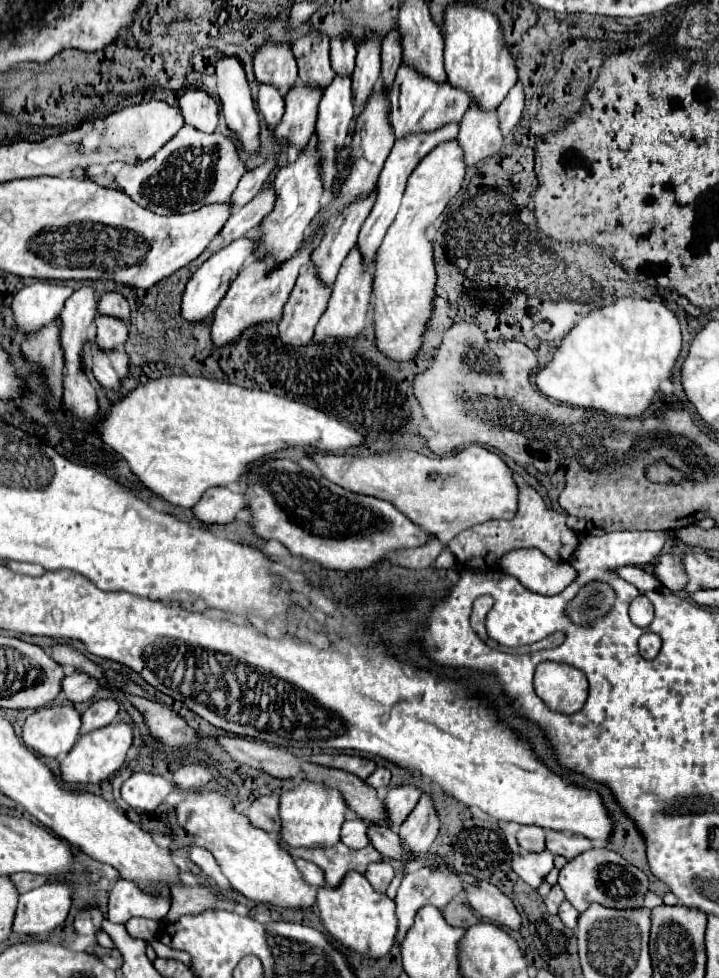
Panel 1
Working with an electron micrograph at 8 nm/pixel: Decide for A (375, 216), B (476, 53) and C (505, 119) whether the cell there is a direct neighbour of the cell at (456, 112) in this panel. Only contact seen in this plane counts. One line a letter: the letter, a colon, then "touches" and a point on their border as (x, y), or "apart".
A: touches (426, 132)
B: touches (459, 89)
C: apart

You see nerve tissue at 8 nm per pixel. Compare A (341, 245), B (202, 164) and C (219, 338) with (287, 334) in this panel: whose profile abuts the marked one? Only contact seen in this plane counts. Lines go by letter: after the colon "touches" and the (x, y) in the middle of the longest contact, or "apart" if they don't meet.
A: touches (317, 277)
B: apart
C: touches (290, 292)

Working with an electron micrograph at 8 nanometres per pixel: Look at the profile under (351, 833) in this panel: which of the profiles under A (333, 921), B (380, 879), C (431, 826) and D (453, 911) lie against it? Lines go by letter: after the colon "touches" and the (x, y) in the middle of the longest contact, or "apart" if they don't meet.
A: apart
B: apart
C: apart
D: apart

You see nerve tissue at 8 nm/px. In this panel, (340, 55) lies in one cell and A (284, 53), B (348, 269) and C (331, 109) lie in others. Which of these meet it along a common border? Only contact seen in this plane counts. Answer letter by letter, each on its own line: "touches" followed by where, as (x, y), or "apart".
A: apart
B: apart
C: touches (342, 76)

